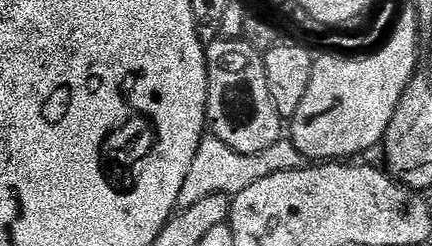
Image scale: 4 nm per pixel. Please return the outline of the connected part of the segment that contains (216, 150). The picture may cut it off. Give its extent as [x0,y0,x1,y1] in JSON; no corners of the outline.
[178,135,308,209]

